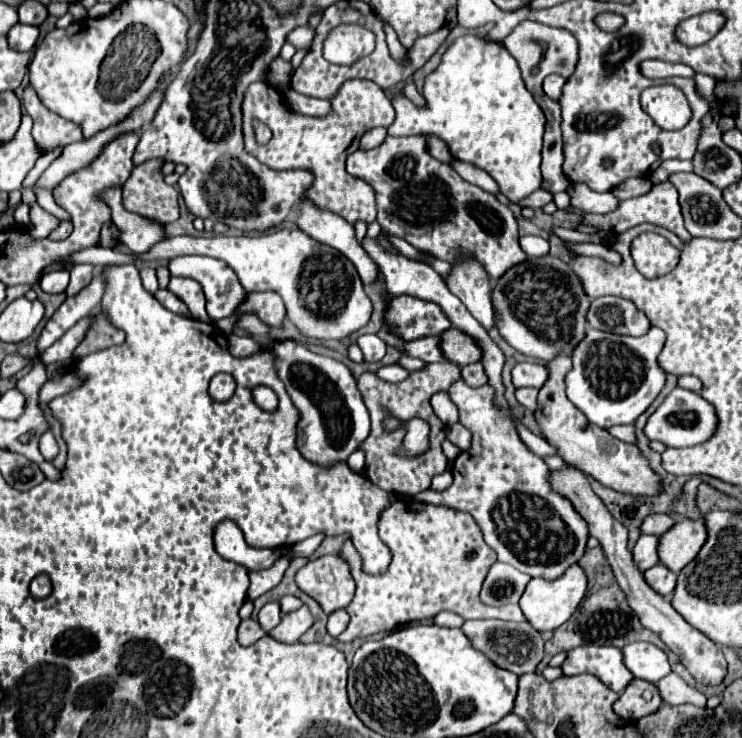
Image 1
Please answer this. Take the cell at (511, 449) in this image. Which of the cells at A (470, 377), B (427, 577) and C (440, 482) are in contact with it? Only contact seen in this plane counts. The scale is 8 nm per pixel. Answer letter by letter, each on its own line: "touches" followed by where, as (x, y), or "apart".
A: touches (472, 386)
B: touches (464, 512)
C: touches (449, 486)

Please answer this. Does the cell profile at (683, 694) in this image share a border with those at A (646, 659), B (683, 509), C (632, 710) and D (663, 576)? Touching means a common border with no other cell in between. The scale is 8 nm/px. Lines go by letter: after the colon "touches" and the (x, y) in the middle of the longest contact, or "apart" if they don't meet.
A: touches (664, 676)
B: apart
C: touches (659, 693)
D: apart

